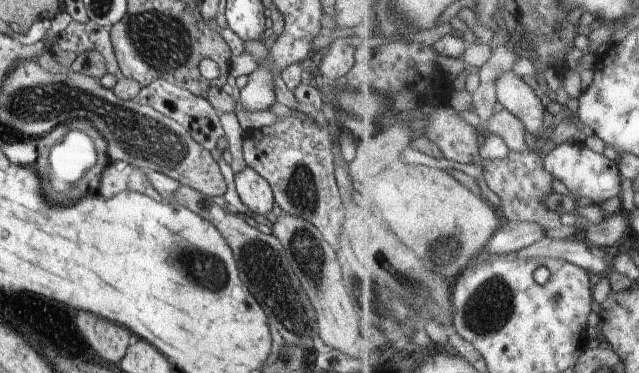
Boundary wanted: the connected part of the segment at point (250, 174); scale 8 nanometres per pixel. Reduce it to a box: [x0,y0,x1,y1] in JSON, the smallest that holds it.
[234,166,275,215]

